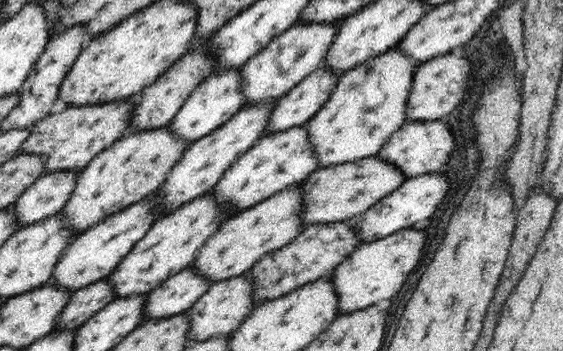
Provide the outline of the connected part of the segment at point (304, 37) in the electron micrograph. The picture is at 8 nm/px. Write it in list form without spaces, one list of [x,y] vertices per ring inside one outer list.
[[[343,20],[333,23],[304,23],[276,35],[257,55],[241,66],[245,103],[249,105],[269,98],[283,97],[309,74],[319,69],[339,35],[341,23]]]

